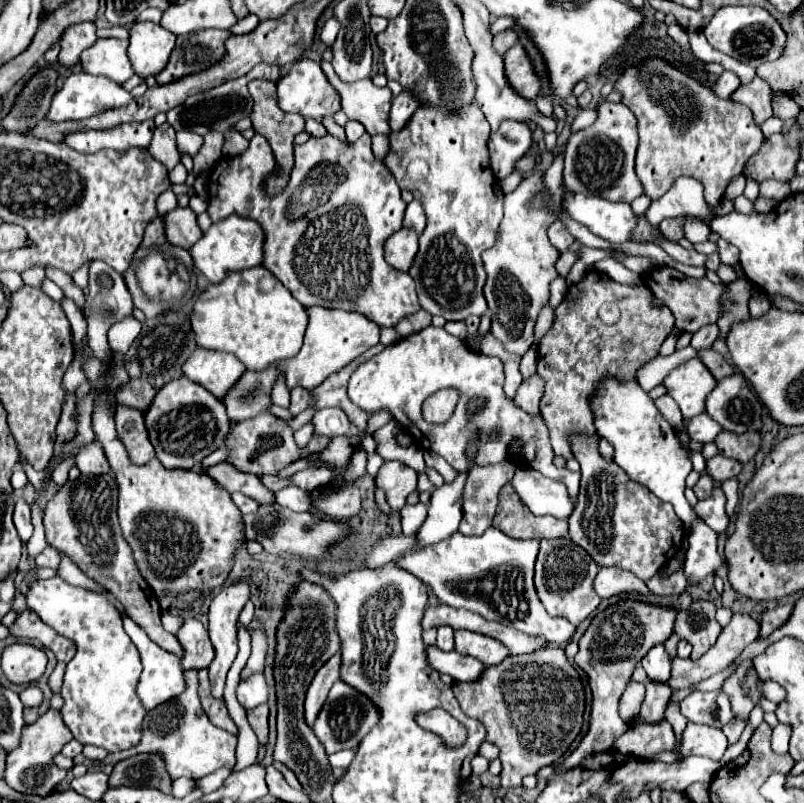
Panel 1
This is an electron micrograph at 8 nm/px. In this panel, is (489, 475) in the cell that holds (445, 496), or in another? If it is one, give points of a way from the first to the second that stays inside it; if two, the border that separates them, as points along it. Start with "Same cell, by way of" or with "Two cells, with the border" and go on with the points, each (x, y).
Two cells, with the border (458, 531), (458, 527), (461, 523), (461, 518), (463, 515), (462, 493), (464, 492), (467, 471)

